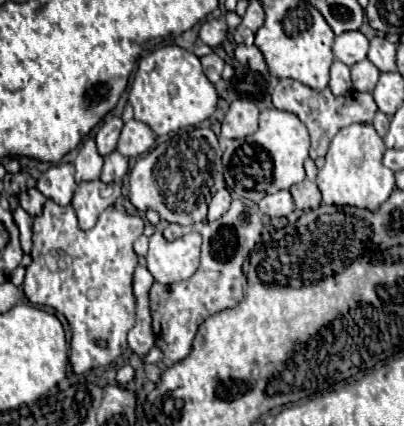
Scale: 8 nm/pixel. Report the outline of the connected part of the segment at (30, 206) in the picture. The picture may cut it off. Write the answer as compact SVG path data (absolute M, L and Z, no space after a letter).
M31 188L23 194L19 194L19 206L29 214L29 216L39 216L41 210L43 210L43 204L45 204L45 196L37 190L37 188Z

